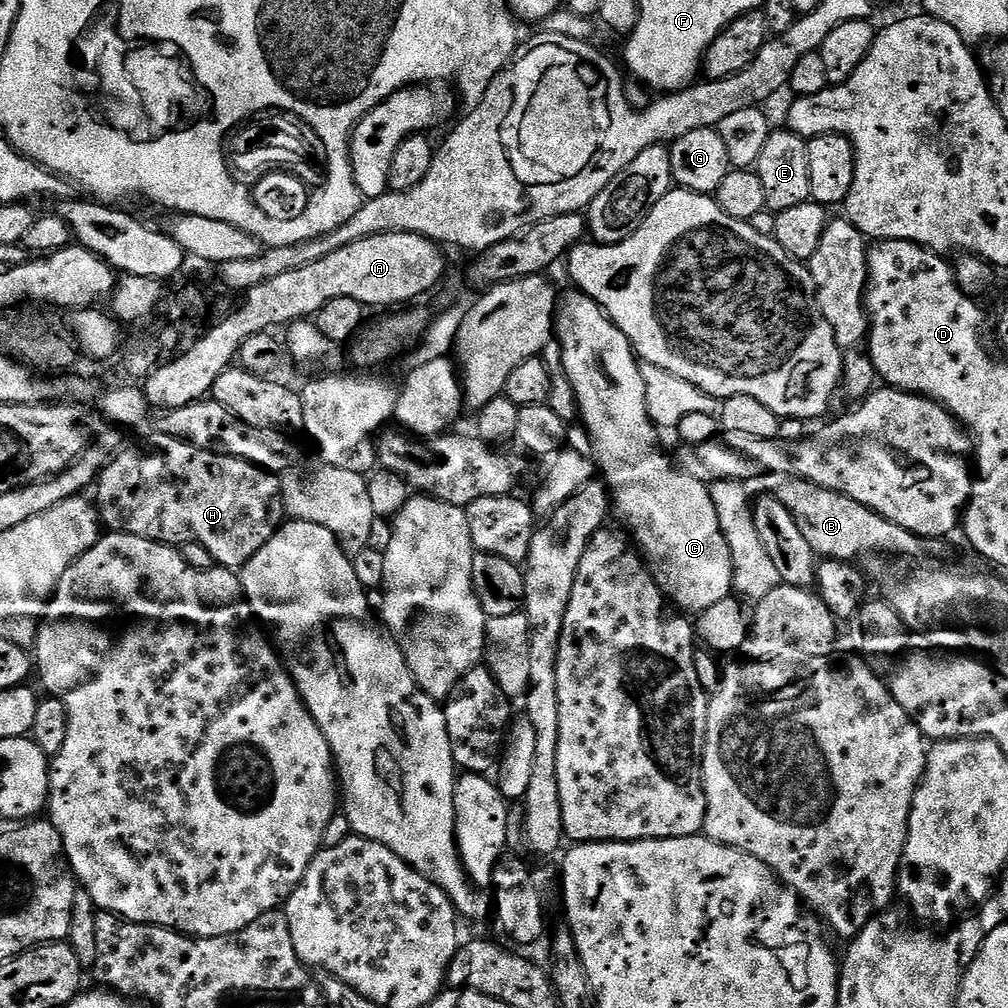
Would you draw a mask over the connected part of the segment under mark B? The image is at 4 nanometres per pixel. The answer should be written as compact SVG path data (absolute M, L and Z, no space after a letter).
M770 474L763 477L763 484L763 491L767 495L778 498L782 506L790 510L794 522L798 522L798 530L802 530L806 542L810 542L817 557L856 562L869 554L883 554L893 558L892 556L916 556L920 552L921 537L854 502L854 498L826 490L798 476Z

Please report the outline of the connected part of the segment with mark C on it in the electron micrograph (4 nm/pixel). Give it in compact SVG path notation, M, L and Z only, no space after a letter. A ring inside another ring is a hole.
M572 290L565 300L563 297L554 332L562 349L562 372L572 384L578 416L583 428L588 431L592 455L598 465L599 475L603 483L607 484L614 501L615 515L617 512L624 519L625 526L632 531L631 539L638 545L652 577L669 601L688 614L710 610L714 602L722 602L722 598L734 592L730 546L726 546L722 526L718 526L718 514L714 510L709 485L685 472L683 467L676 465L675 468L671 458L664 456L660 449L661 433L647 410L642 364L633 352L632 344L604 313L603 308L579 290Z

